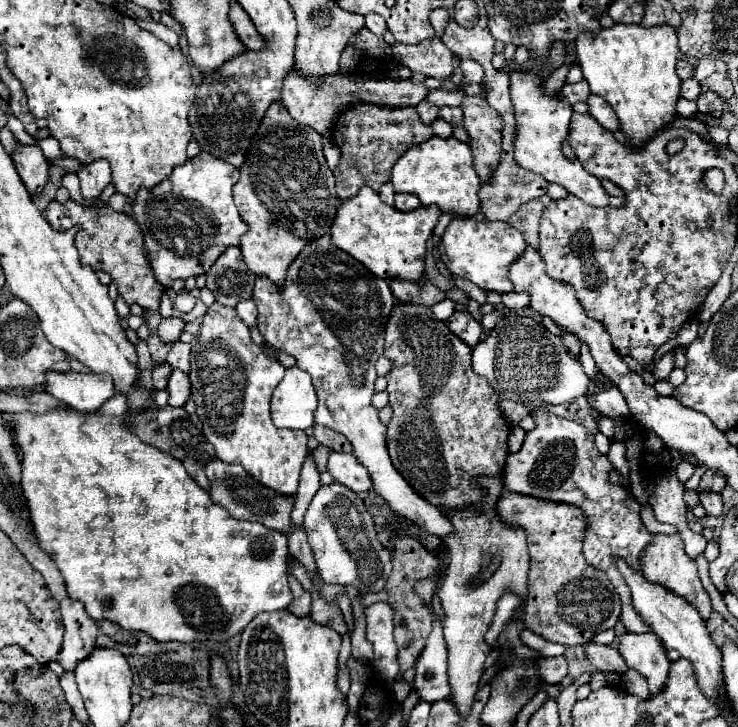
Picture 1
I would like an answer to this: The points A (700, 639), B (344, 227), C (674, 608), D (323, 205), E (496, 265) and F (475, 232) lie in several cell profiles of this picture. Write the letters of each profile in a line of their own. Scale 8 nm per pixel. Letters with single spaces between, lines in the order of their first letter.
A C
B
D
E F

